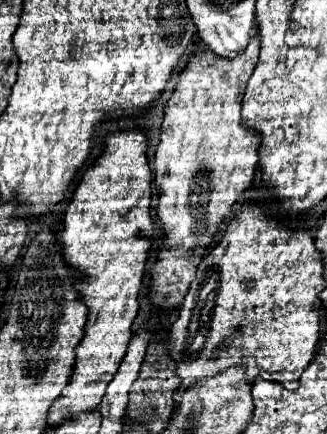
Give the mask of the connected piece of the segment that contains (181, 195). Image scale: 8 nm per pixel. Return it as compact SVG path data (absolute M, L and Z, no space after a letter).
M257 30L255 36L249 40L247 48L235 58L221 58L205 44L199 44L199 48L189 56L189 62L179 74L177 86L167 100L165 118L161 124L161 142L155 152L155 186L159 194L157 214L163 224L167 246L159 252L159 260L151 270L151 296L155 304L165 310L173 310L181 304L205 248L213 242L213 234L217 232L219 224L231 216L231 206L241 198L241 192L253 180L261 136L253 128L243 126L241 104L245 84L249 80L249 74L253 72L253 66L257 64L259 44L261 36Z

